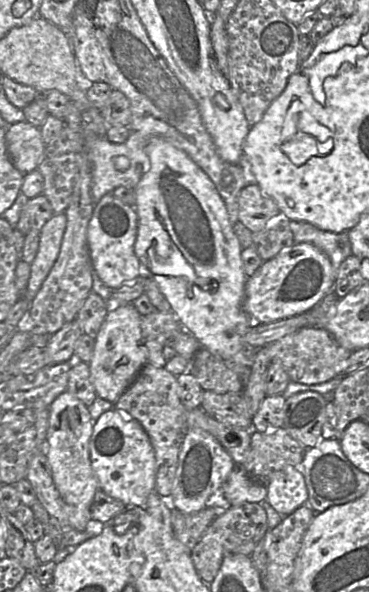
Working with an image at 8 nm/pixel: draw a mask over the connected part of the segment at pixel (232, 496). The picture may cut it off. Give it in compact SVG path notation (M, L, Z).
M242 467L233 469L221 490L230 507L245 502L261 503L267 496L267 487L252 480Z

